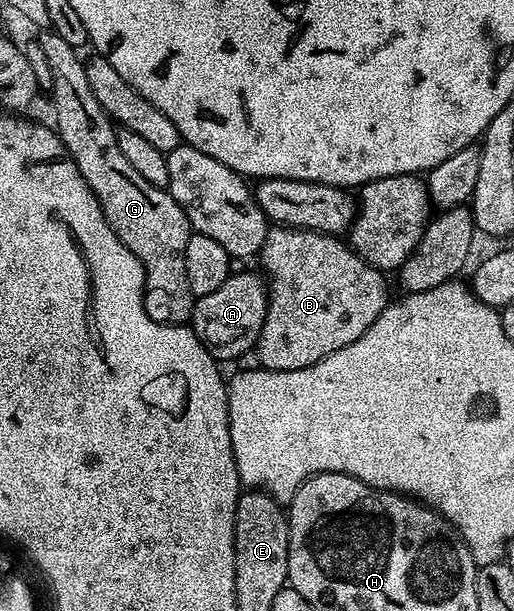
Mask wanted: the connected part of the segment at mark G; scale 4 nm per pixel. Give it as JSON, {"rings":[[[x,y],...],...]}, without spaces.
{"rings":[[[45,28],[36,35],[36,42],[47,56],[47,68],[51,68],[51,84],[53,89],[53,118],[57,135],[61,143],[69,149],[69,155],[75,160],[79,172],[85,183],[91,188],[91,192],[99,200],[103,216],[107,224],[115,232],[115,236],[131,253],[137,257],[139,264],[145,273],[145,311],[151,320],[162,322],[165,326],[180,326],[188,323],[193,317],[194,296],[191,292],[191,284],[187,284],[187,240],[191,233],[191,227],[183,208],[170,196],[168,189],[160,190],[155,184],[150,184],[139,176],[134,168],[119,149],[117,139],[118,127],[113,119],[103,112],[99,100],[95,100],[95,92],[91,92],[91,84],[87,84],[87,72],[85,63],[78,47],[67,44],[54,30]]]}

